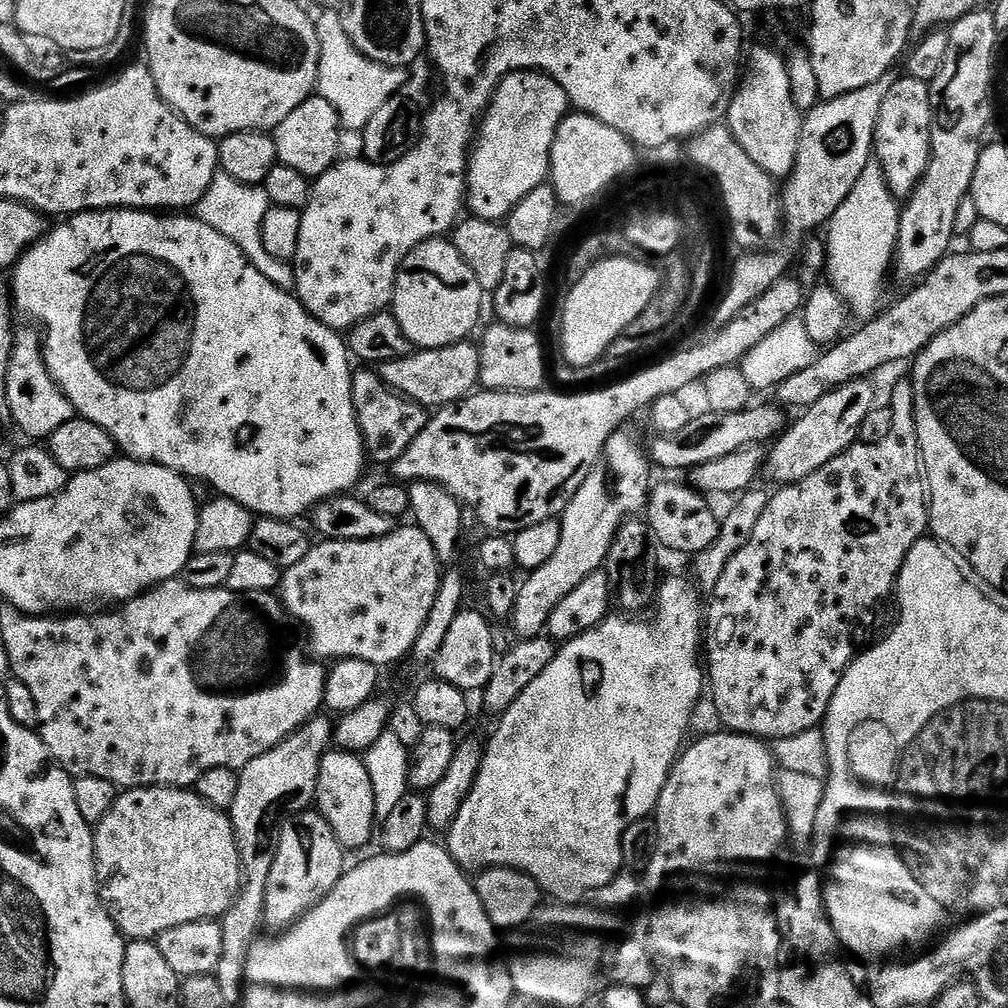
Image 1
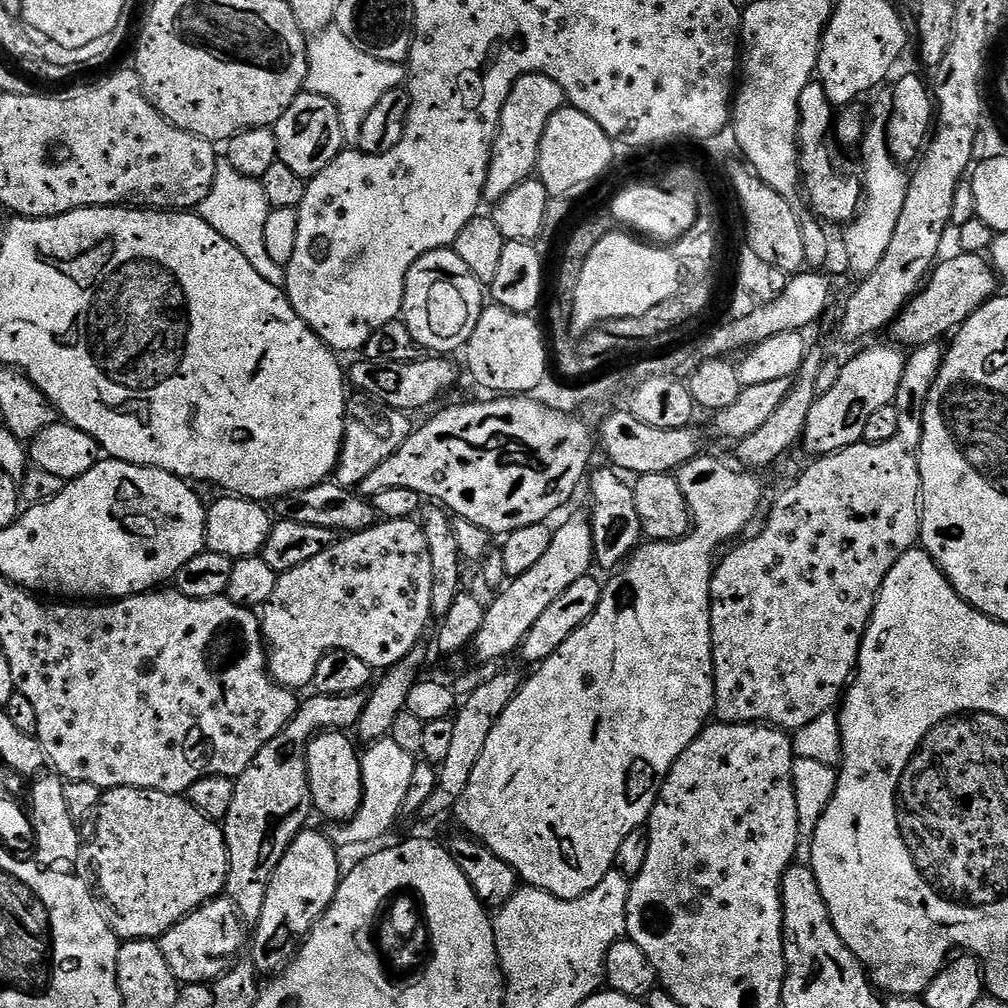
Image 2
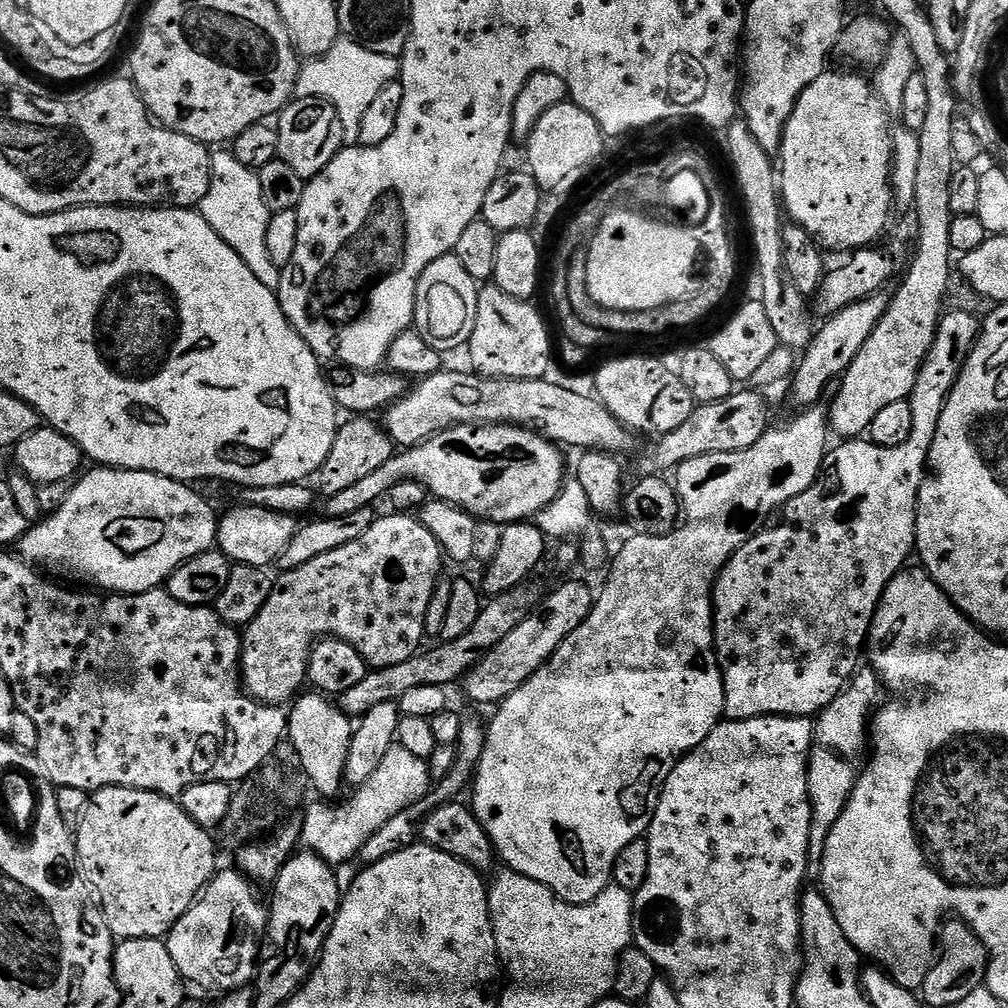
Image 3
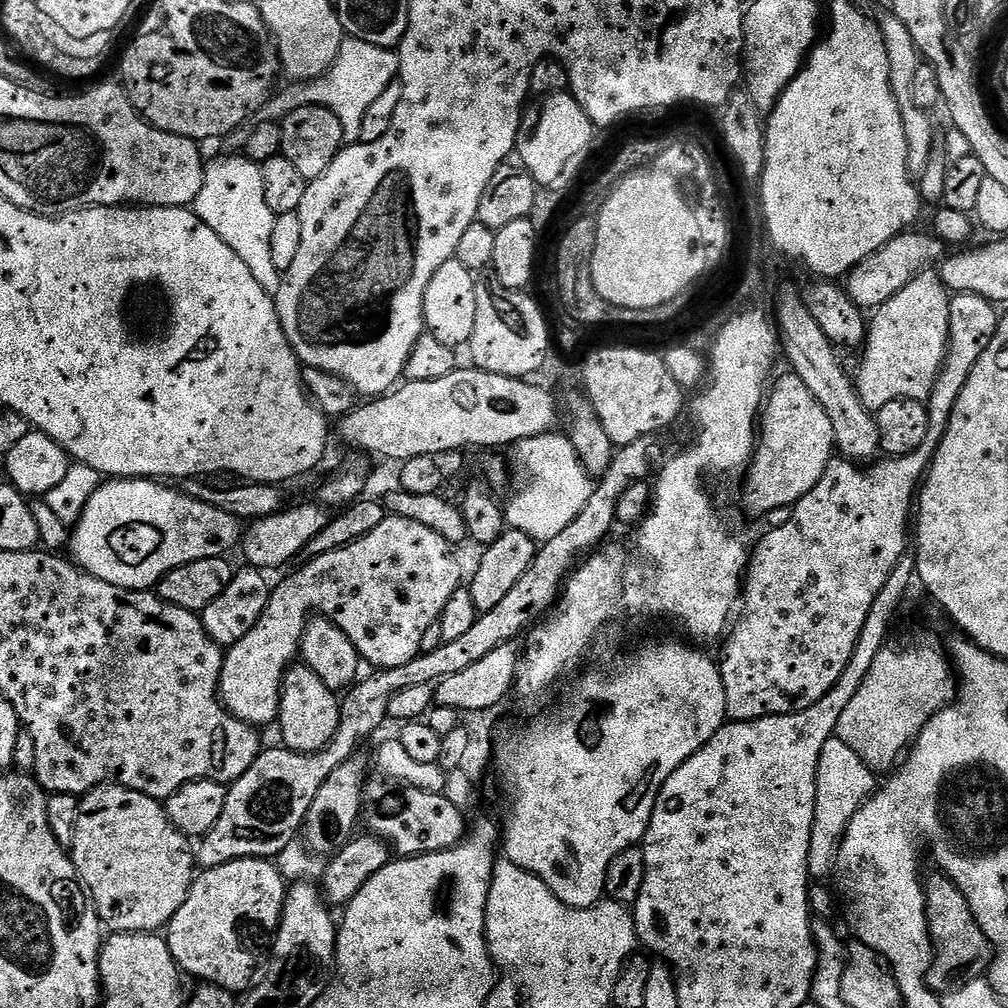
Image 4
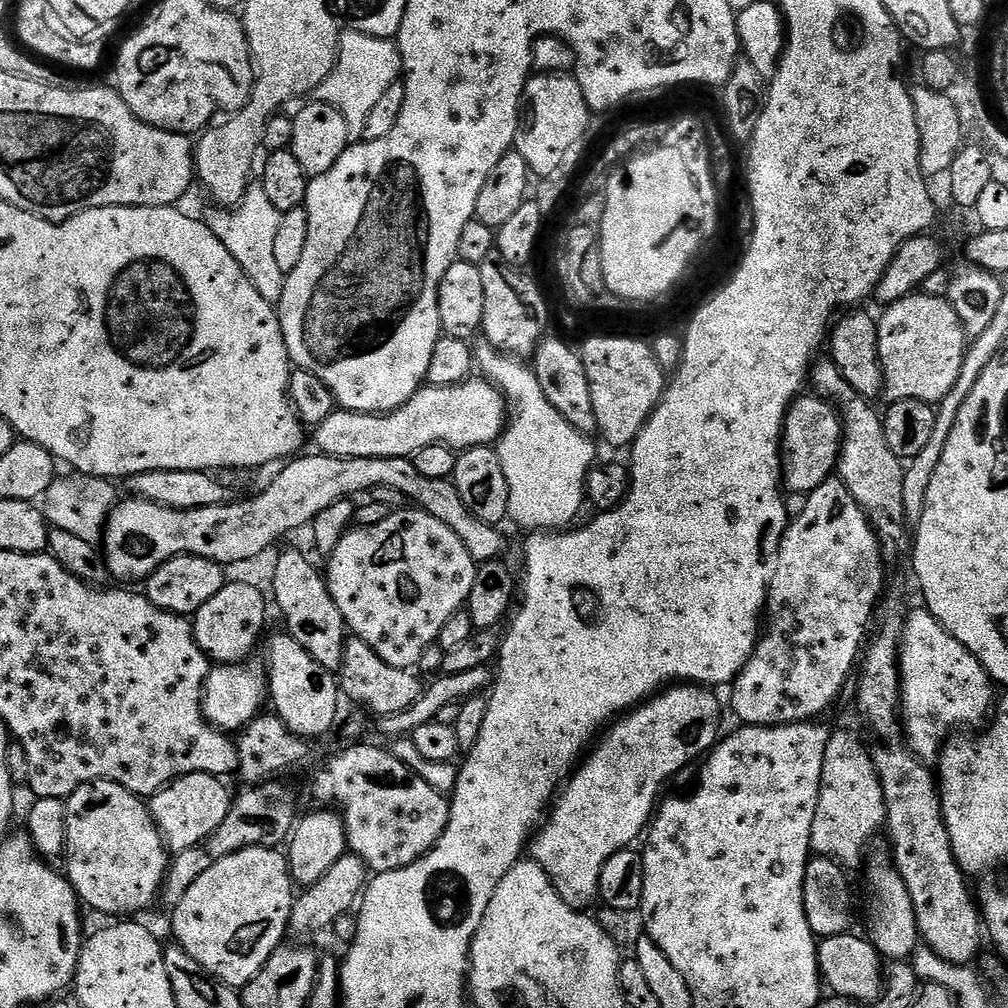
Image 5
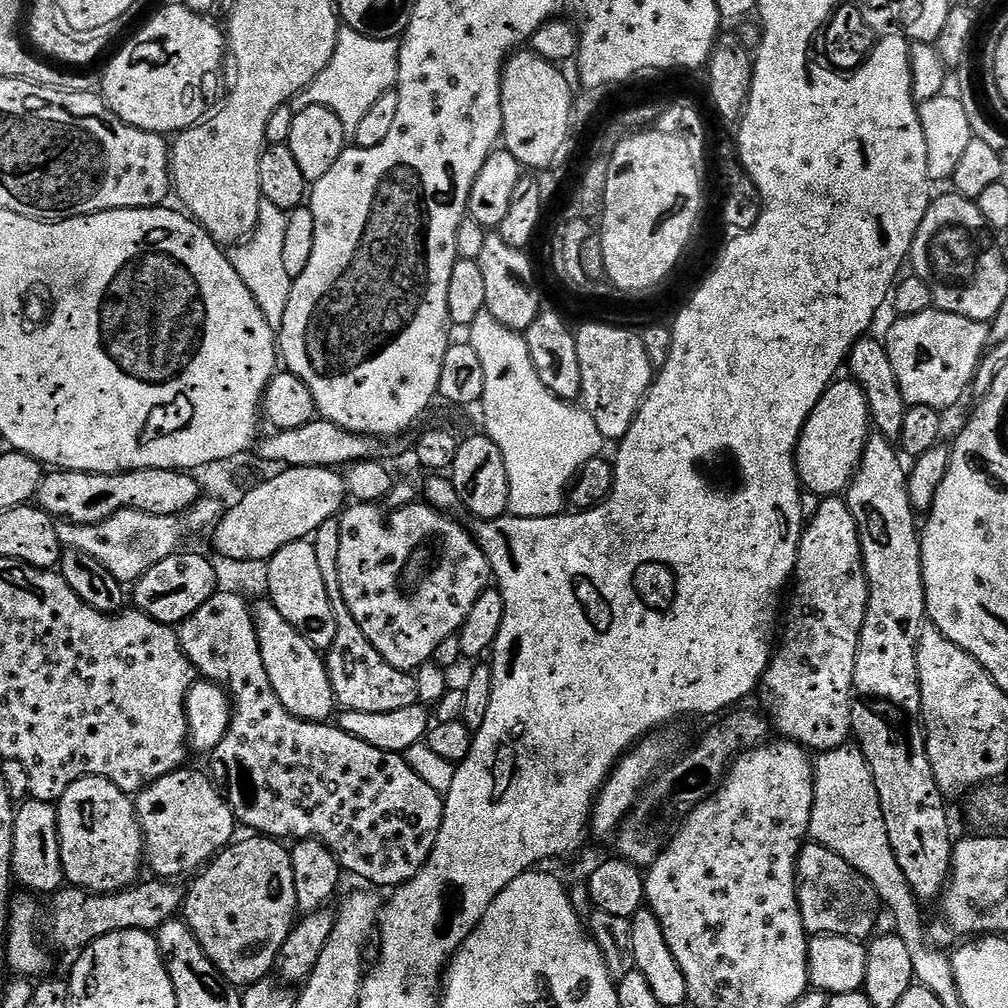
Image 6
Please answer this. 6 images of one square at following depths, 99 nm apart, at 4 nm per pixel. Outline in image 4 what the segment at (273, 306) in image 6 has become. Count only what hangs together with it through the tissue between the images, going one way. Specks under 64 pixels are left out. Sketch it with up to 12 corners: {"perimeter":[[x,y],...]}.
{"perimeter":[[247,155],[205,163],[197,218],[274,294],[277,216]]}

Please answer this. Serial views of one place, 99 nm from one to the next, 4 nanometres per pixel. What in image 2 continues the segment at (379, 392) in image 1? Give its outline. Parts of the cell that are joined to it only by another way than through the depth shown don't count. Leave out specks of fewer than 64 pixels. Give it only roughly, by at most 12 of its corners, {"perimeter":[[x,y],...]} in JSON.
{"perimeter":[[356,394],[344,409],[334,480],[356,490],[414,430]]}

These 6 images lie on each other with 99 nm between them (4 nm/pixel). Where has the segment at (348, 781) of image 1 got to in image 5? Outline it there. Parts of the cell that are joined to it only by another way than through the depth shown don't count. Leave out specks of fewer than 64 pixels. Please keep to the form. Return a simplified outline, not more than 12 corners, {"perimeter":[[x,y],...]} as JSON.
{"perimeter":[[292,636],[269,642],[275,715],[295,736],[324,736],[337,677]]}

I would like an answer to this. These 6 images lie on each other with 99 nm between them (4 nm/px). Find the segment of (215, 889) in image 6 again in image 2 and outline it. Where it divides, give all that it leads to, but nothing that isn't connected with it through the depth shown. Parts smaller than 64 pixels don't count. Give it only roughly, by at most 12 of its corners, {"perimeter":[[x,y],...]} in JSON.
{"perimeter":[[209,900],[159,937],[181,985],[231,971],[240,913]]}

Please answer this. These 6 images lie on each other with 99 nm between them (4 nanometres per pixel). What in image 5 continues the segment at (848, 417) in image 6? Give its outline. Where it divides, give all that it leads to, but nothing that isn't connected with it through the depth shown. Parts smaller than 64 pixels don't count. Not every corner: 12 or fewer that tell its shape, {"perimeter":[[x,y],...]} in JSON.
{"perimeter":[[804,394],[782,428],[783,483],[810,493],[837,471],[840,413]]}

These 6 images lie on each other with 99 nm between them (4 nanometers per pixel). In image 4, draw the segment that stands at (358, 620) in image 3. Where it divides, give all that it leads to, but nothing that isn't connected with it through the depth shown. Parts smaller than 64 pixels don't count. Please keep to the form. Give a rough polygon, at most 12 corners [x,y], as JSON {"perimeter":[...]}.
{"perimeter":[[387,515],[272,588],[221,704],[275,725],[313,614],[406,666],[462,586],[442,534]]}

